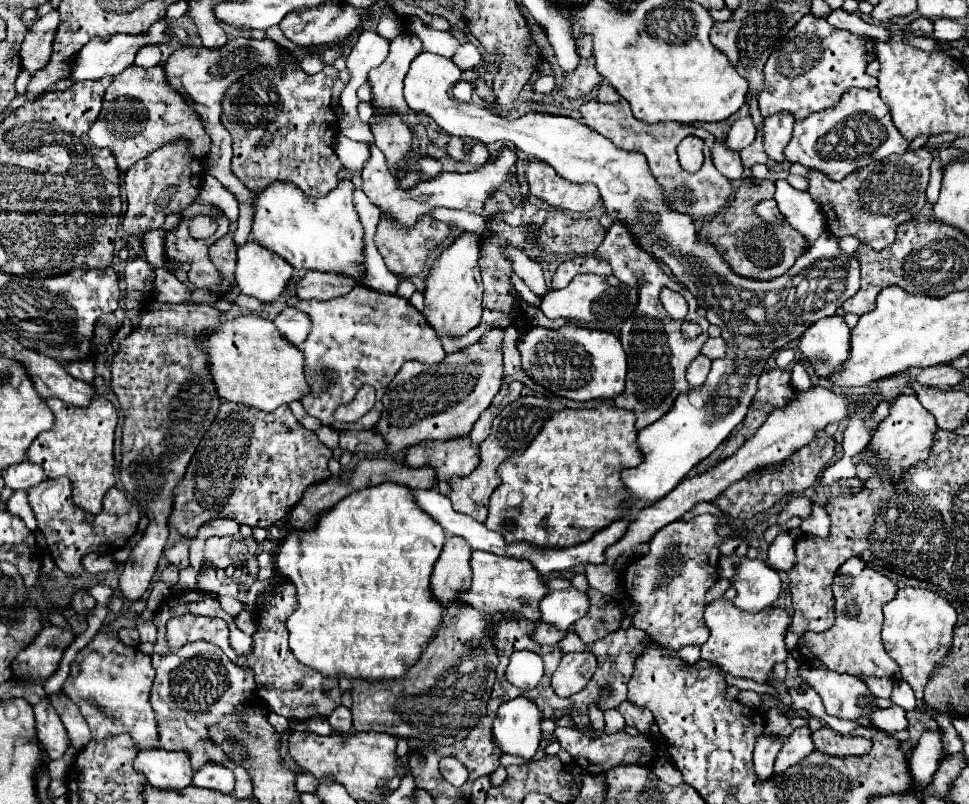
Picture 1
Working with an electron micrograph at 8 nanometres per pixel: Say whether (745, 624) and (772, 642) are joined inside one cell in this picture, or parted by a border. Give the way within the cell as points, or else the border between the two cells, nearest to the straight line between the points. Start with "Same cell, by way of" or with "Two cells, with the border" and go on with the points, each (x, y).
Same cell, by way of (759, 634)

